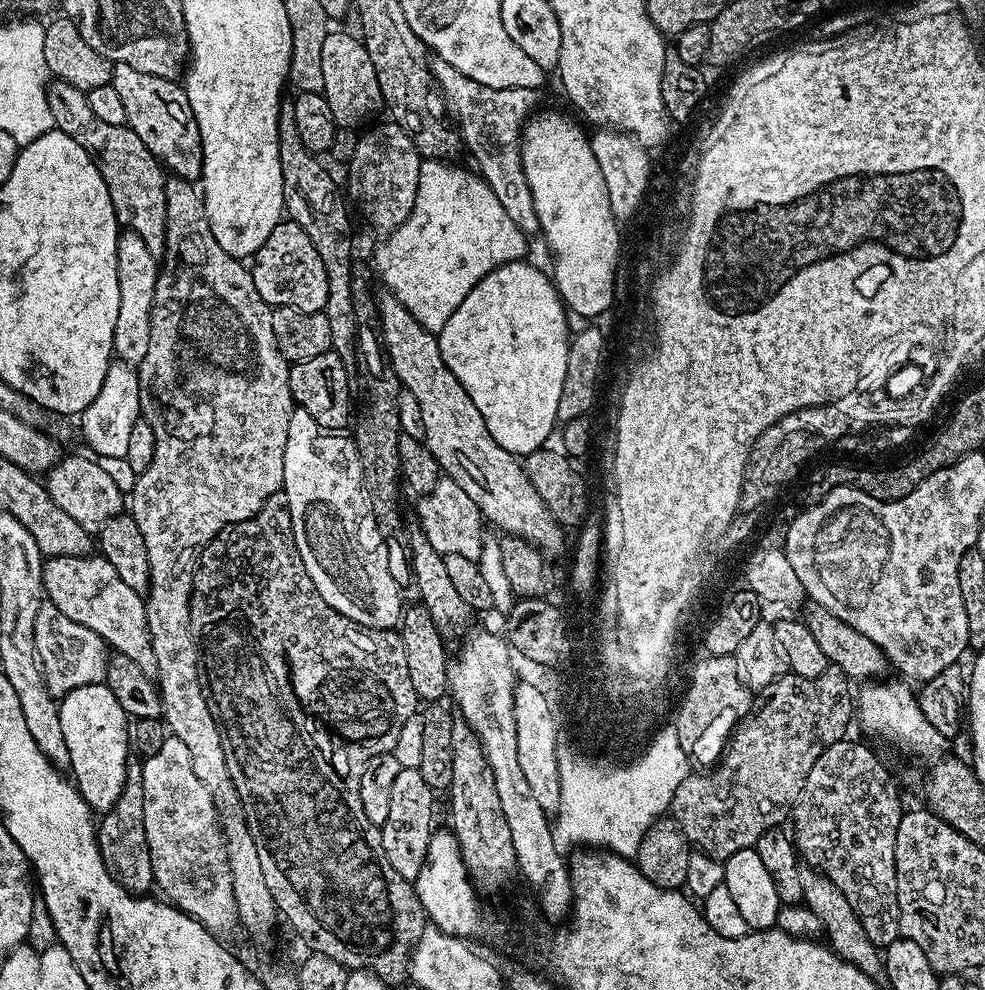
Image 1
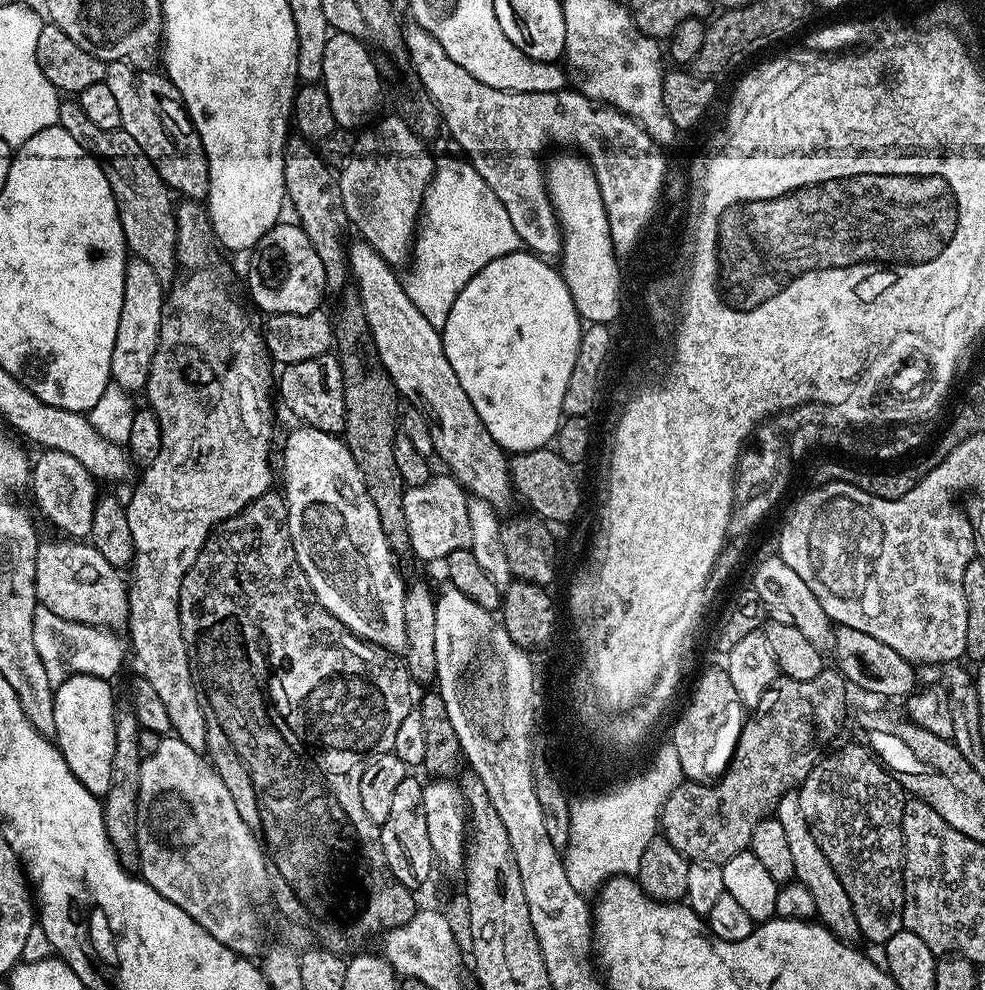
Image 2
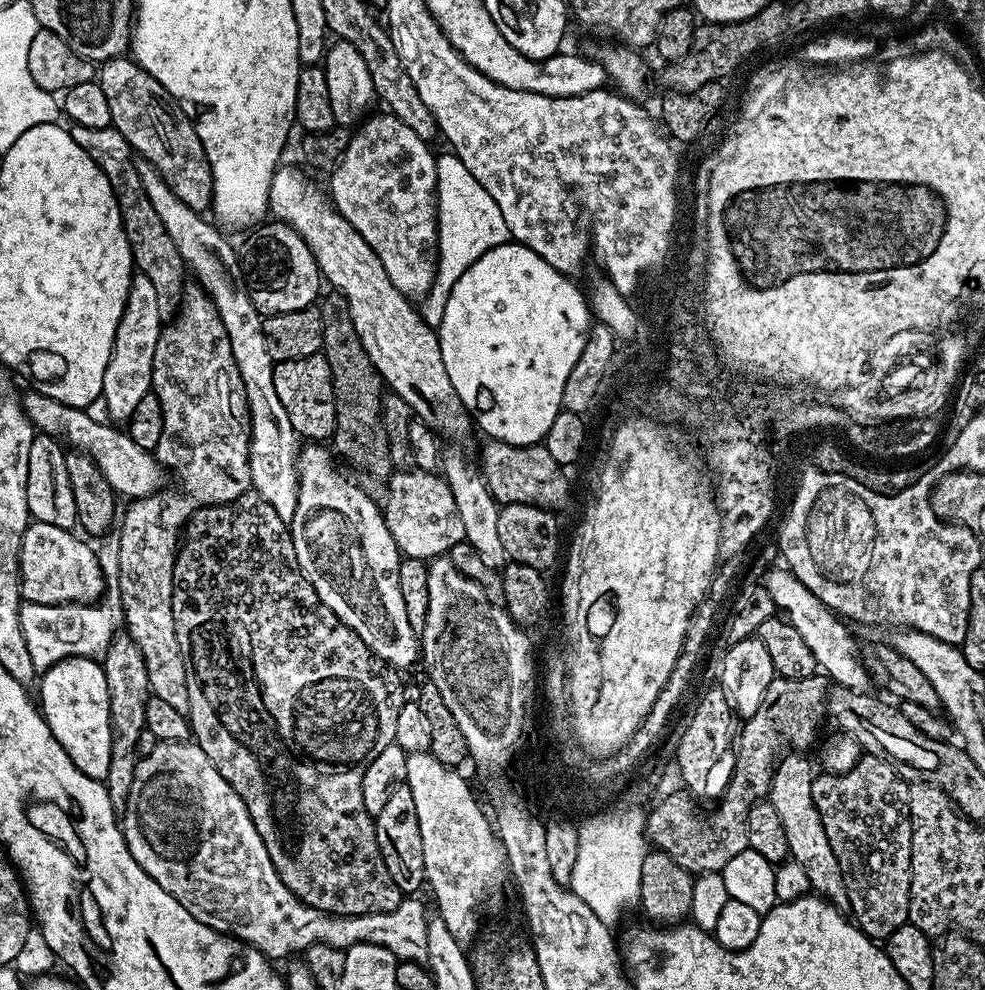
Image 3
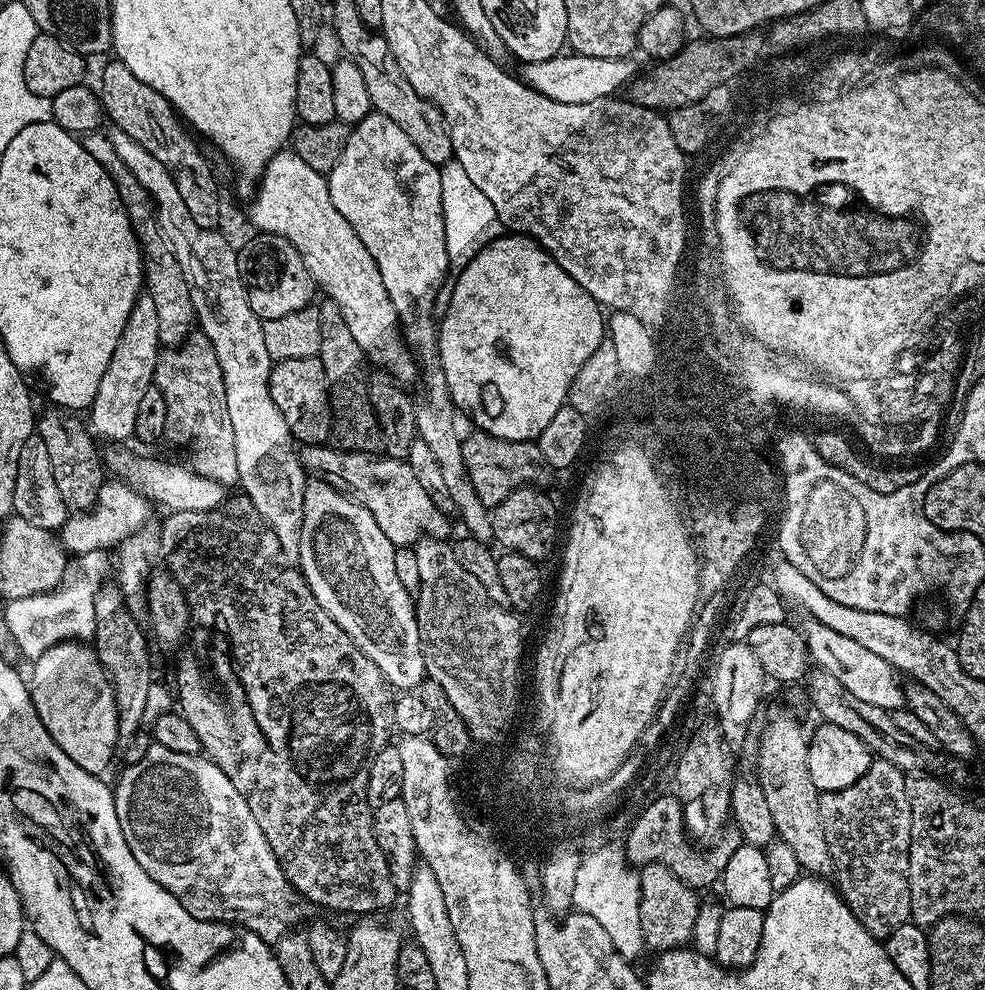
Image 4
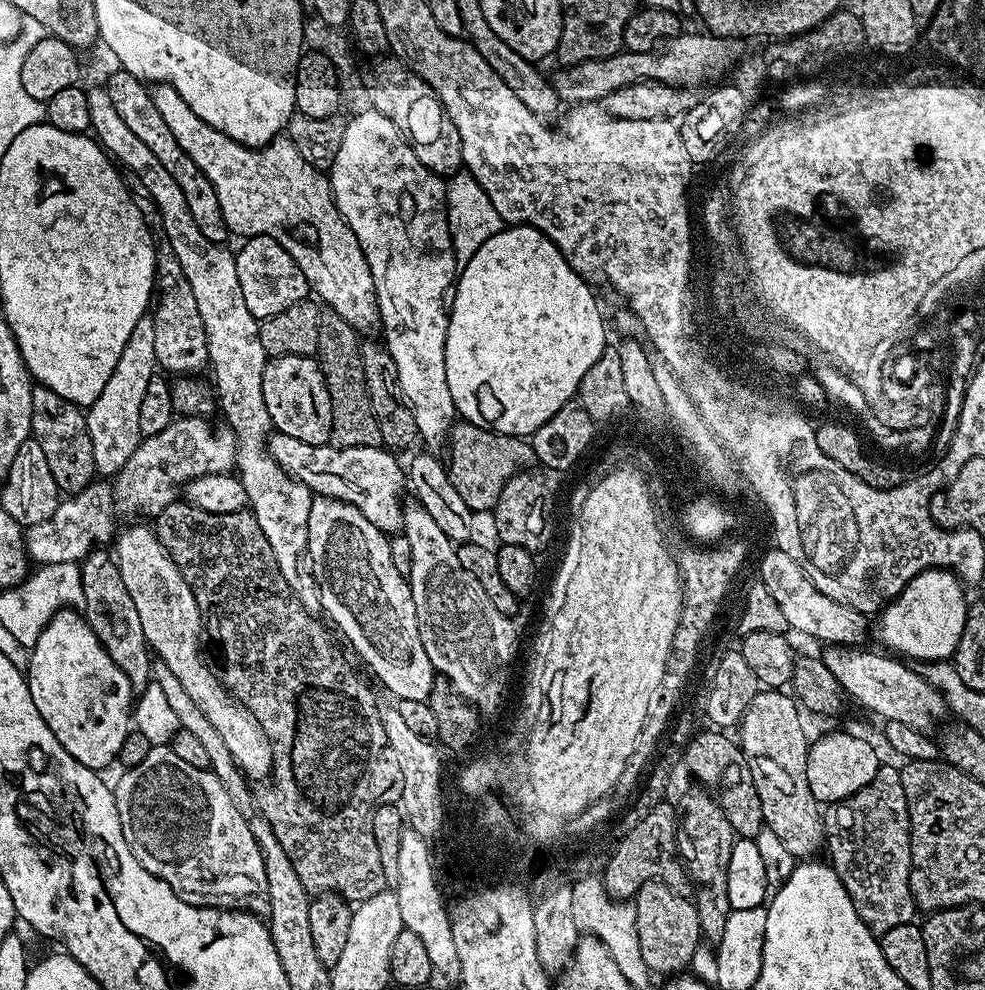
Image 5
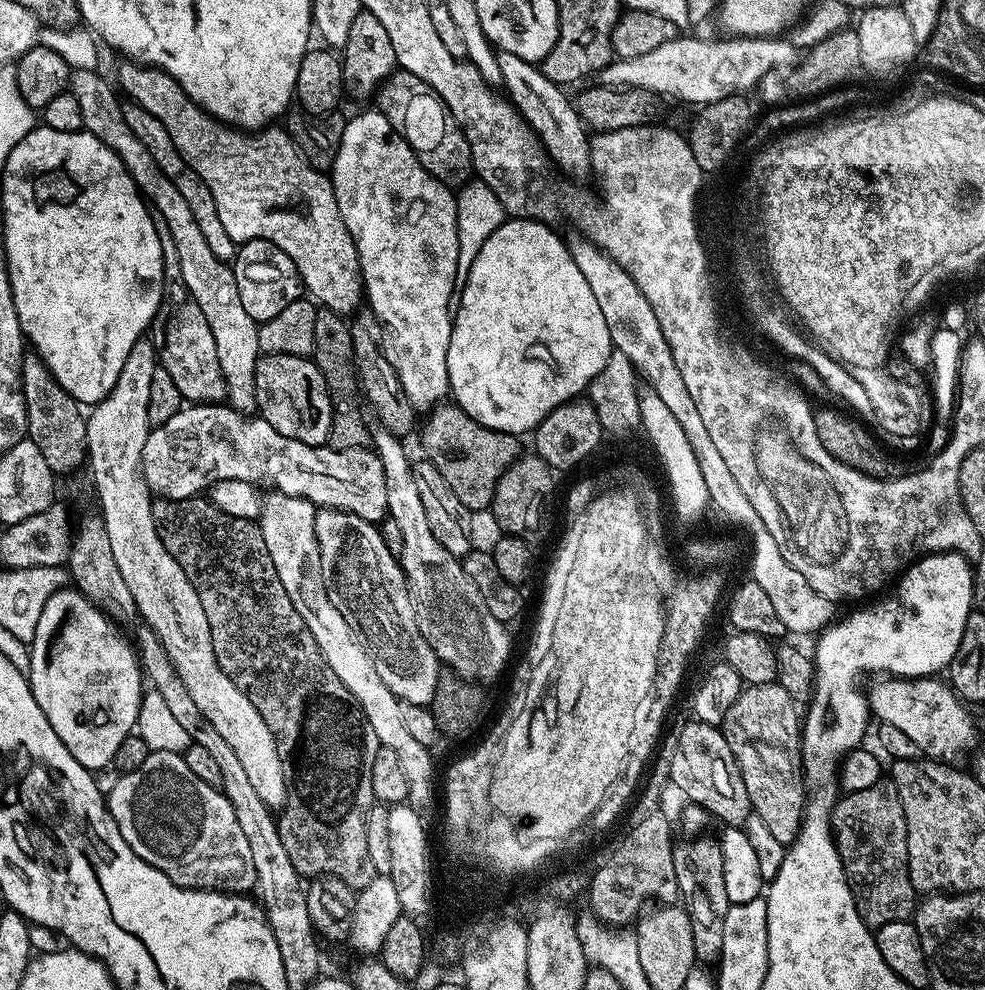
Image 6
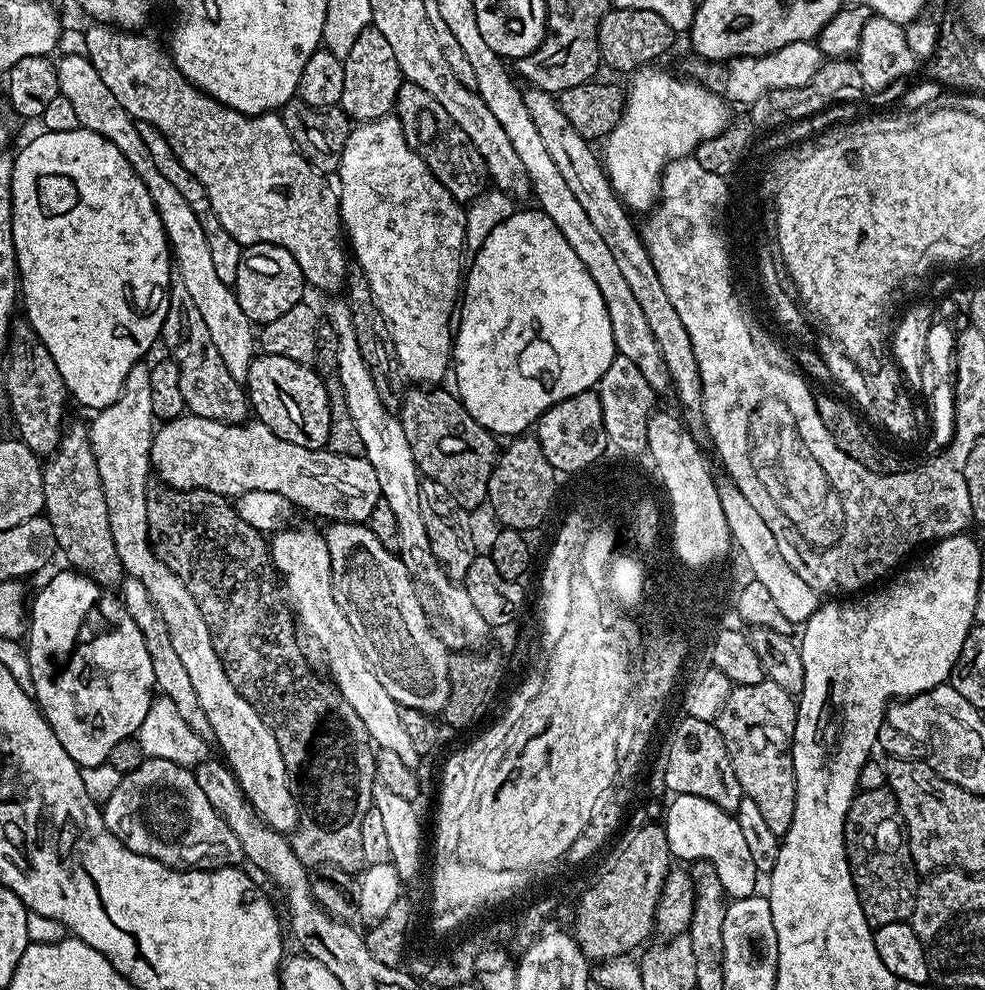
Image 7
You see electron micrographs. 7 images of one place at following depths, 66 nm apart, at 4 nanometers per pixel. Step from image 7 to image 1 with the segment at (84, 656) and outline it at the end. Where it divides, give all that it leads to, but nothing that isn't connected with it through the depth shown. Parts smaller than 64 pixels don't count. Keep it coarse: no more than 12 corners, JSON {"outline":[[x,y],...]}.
{"outline":[[105,683],[59,701],[74,783],[107,810],[124,788],[129,717]]}

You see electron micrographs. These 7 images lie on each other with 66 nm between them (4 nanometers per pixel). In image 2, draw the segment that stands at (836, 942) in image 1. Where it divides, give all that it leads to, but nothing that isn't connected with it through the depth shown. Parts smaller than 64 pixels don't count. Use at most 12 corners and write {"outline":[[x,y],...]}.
{"outline":[[799,795],[776,803],[794,877],[819,921],[840,939],[860,936],[854,902],[802,814]]}

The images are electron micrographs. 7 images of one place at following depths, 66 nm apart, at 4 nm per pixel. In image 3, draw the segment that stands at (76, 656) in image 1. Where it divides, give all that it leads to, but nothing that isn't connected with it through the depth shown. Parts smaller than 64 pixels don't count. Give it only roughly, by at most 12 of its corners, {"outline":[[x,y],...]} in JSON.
{"outline":[[108,604],[20,605],[38,670],[103,657],[124,624]]}

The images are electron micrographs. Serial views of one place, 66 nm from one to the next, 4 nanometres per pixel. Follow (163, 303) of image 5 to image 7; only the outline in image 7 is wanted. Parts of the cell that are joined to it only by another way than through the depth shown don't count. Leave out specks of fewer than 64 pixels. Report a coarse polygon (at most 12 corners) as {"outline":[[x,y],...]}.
{"outline":[[176,274],[162,348],[191,415],[247,421],[248,393]]}

